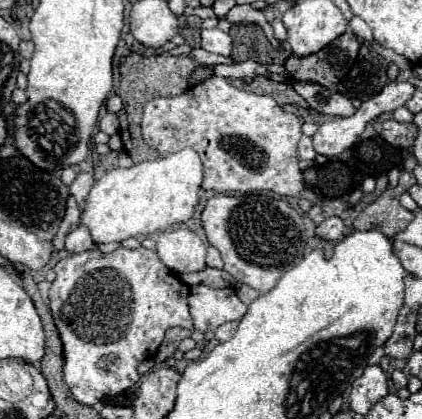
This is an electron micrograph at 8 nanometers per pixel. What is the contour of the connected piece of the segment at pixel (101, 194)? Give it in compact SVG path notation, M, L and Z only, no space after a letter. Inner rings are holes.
M182 149L170 157L144 161L128 169L106 171L90 191L82 211L82 225L90 229L96 245L124 241L136 235L152 235L192 217L202 183L202 161L194 149Z

